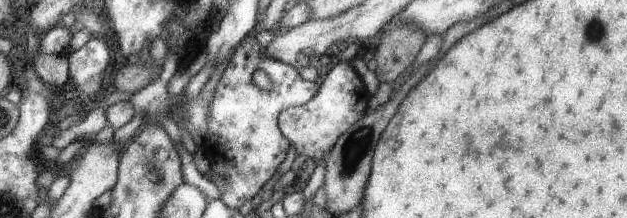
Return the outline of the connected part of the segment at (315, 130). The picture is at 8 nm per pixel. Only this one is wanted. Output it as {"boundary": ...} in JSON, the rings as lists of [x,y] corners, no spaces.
{"boundary":[[[351,60],[340,62],[331,71],[325,72],[320,92],[307,104],[291,106],[280,113],[281,133],[295,145],[297,156],[307,155],[315,161],[327,159],[332,147],[342,133],[366,114],[368,91]]]}

